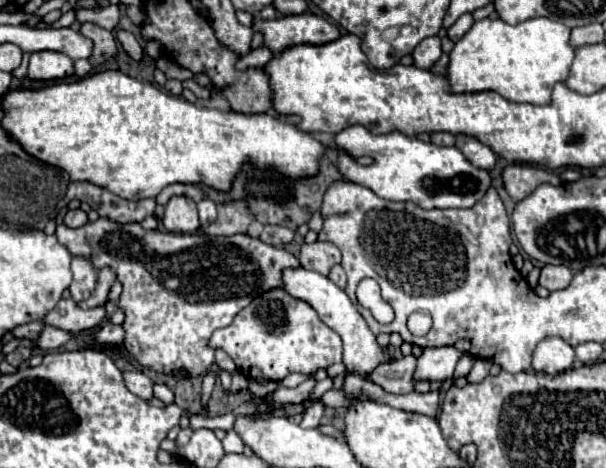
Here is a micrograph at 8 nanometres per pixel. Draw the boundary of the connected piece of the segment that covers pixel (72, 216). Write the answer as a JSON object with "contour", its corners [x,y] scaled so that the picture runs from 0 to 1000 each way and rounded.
{"contour":[[[127,444],[127,449],[114,449],[114,453],[107,457],[104,474],[107,474],[107,483],[114,483],[114,487],[134,487],[134,483],[140,483],[140,479],[147,474],[147,466],[144,466],[144,457],[140,457],[134,444]]]}

